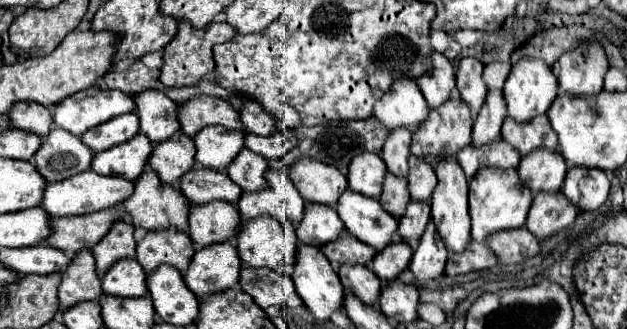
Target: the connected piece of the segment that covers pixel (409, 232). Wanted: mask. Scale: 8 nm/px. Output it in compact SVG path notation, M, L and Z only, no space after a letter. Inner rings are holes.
M409 200L405 214L399 220L397 226L397 234L401 236L401 240L407 240L409 244L417 244L427 222L431 218L431 204L427 200L419 202L419 200Z

